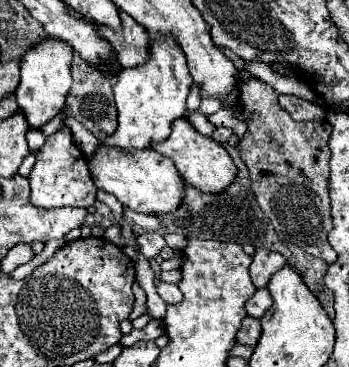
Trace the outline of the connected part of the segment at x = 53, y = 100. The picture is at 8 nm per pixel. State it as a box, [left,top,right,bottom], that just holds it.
[16,38,74,128]

